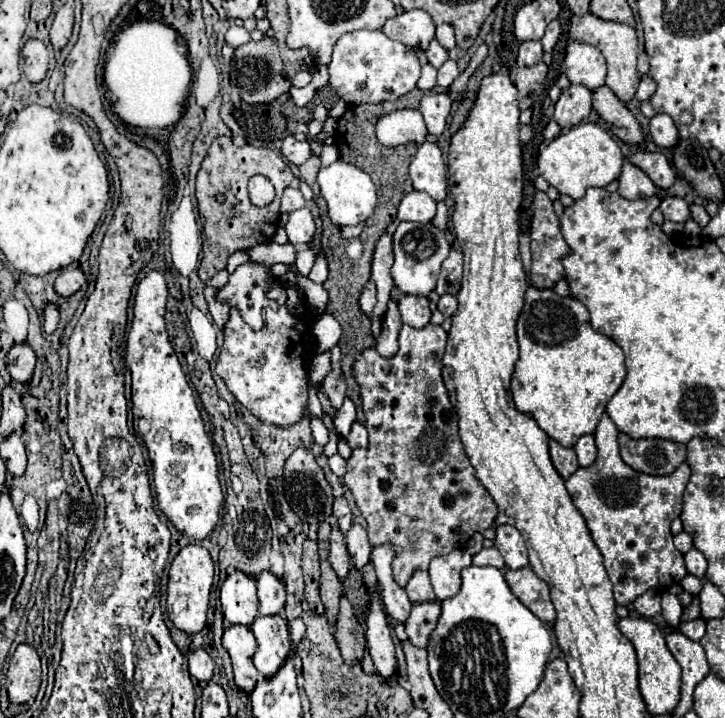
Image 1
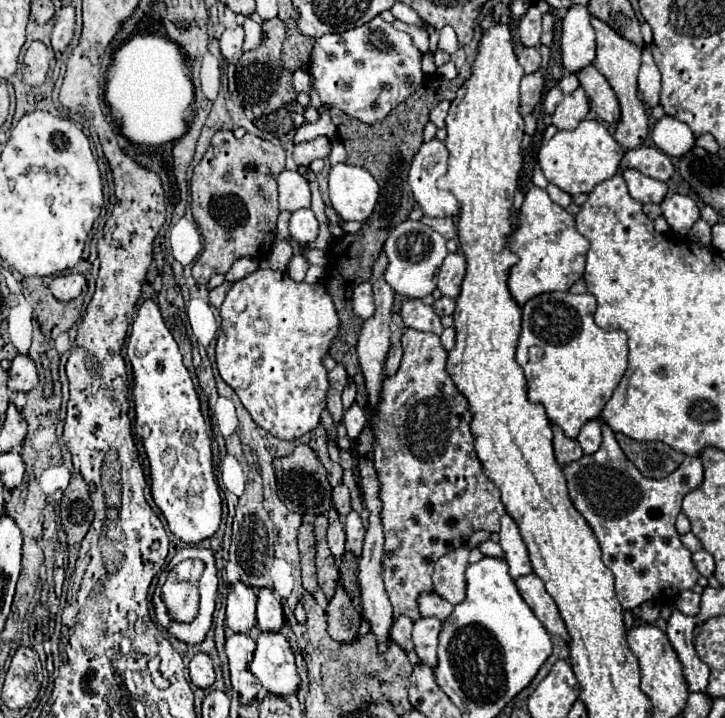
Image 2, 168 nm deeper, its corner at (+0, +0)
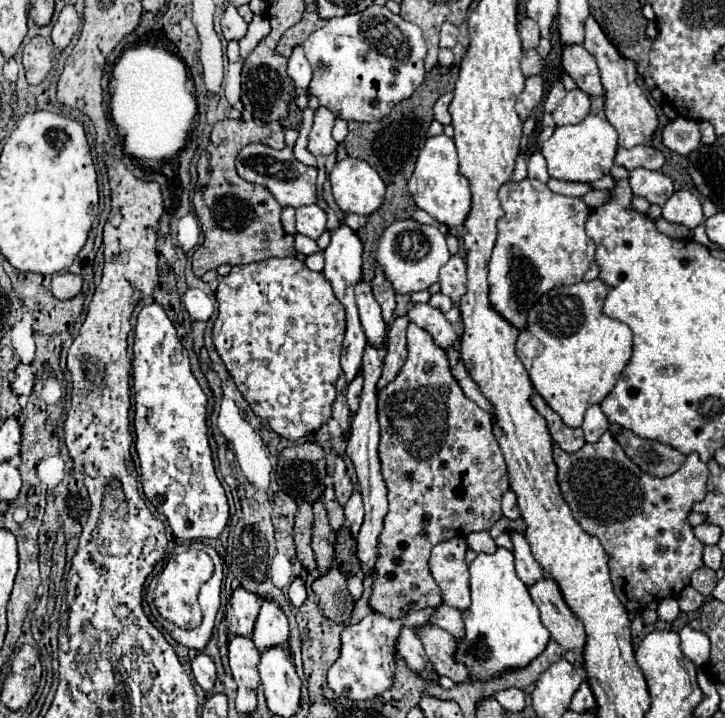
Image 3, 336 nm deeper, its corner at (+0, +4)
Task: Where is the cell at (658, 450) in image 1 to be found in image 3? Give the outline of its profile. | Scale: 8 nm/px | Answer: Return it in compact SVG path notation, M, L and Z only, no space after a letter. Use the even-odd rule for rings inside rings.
M610 424L610 432L616 438L616 442L624 448L628 458L642 472L646 472L650 476L670 476L682 466L682 462L686 458L676 448L664 446L656 440L640 438L640 436L632 434L630 430L618 426L618 424Z

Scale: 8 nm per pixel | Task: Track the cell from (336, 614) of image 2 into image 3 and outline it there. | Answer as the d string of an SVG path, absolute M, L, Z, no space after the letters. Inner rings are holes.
M332 566L328 574L314 580L312 590L318 596L322 614L328 620L344 626L354 608L354 598L348 594L346 588L346 576L336 566Z

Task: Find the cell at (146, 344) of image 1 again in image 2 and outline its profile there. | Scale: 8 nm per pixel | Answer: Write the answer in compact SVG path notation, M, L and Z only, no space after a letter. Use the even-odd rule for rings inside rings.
M146 300L138 310L128 342L128 358L134 375L131 396L136 413L135 431L150 462L150 492L154 504L180 540L196 544L214 536L220 528L222 498L212 468L210 436L206 434L198 394L182 362L178 344L166 328L154 300Z

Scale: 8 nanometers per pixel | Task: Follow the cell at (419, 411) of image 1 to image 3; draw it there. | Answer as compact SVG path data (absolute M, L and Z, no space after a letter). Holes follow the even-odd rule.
M410 322L408 326L408 358L398 376L378 394L378 420L382 428L380 460L384 482L388 486L390 510L384 518L384 530L378 538L380 558L374 570L374 592L370 606L392 618L406 616L404 606L436 608L442 602L440 588L428 570L430 550L440 540L454 536L466 538L472 532L490 530L502 518L500 500L508 490L508 474L502 452L492 434L492 418L488 412L468 400L450 372L444 348L440 348L426 330Z

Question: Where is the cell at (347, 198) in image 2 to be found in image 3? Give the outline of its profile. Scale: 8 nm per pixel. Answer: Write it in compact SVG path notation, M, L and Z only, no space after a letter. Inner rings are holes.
M344 158L330 172L334 200L342 212L372 214L384 200L384 180L364 160Z

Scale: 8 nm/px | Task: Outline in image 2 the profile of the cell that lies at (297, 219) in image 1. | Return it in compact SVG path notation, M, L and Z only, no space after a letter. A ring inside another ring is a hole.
M310 208L296 210L290 218L290 236L302 244L310 244L318 236L318 220Z

